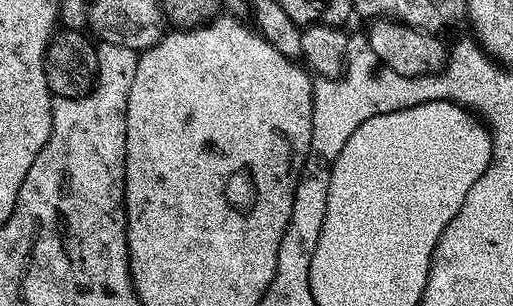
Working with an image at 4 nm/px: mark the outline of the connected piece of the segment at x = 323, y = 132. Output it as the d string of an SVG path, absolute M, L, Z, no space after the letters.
M365 33L348 35L346 72L339 78L317 78L313 82L312 139L306 157L306 165L319 165L329 169L349 136L365 120L376 114L386 114L386 73L390 68L380 64Z

